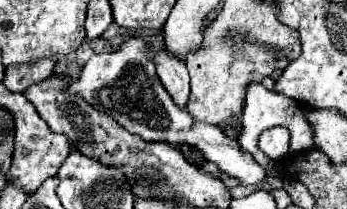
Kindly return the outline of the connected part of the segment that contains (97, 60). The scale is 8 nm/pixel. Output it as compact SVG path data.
M134 37L128 39L120 51L92 55L84 65L80 79L72 83L70 93L82 95L90 105L98 107L106 115L112 115L126 131L136 133L146 141L188 143L198 147L208 161L236 179L240 187L258 187L266 179L266 173L254 161L252 153L244 151L236 139L226 137L218 125L194 123L188 111L172 101L156 75L156 67L148 55L148 45L144 39Z

